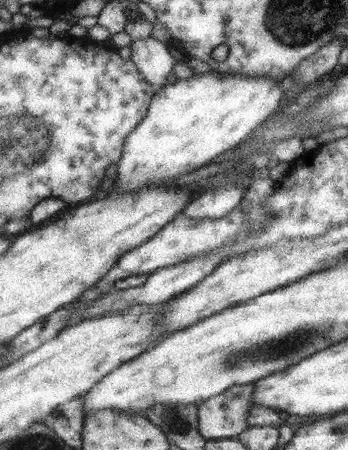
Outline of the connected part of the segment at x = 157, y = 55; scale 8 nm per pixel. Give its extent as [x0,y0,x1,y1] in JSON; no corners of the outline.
[129,36,176,90]

